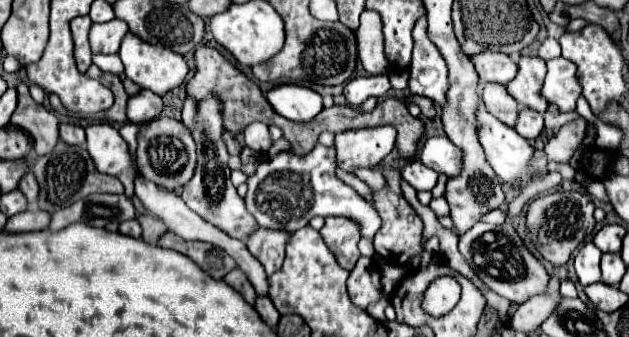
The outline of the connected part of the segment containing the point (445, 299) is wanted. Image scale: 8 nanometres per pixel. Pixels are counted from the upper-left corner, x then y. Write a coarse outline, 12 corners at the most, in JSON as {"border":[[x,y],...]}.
{"border":[[437,278],[425,292],[423,308],[443,316],[459,302],[461,286]]}

